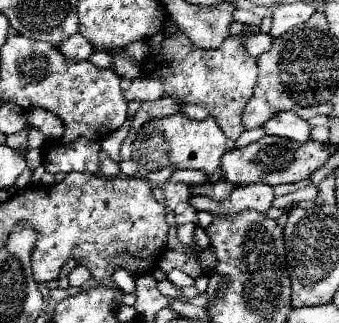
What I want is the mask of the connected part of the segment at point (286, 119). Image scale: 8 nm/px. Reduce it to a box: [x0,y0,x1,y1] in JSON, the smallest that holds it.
[262,111,310,143]

